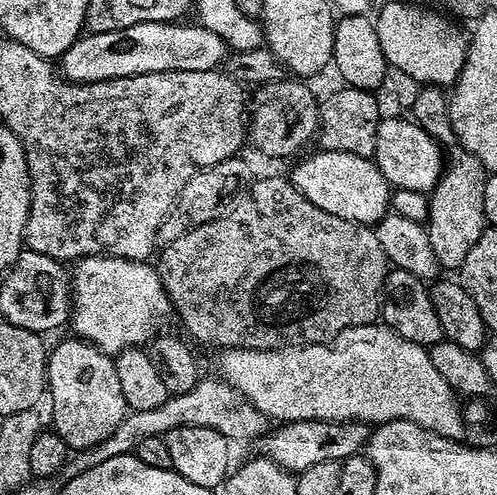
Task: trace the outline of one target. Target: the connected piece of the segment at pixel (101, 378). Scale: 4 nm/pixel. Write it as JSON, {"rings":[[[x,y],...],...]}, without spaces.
{"rings":[[[69,336],[66,342],[50,349],[47,354],[47,398],[53,401],[53,426],[70,451],[87,449],[103,441],[116,428],[127,413],[123,394],[119,392],[119,380],[115,376],[113,361],[104,350],[98,350],[91,342],[77,336]]]}

